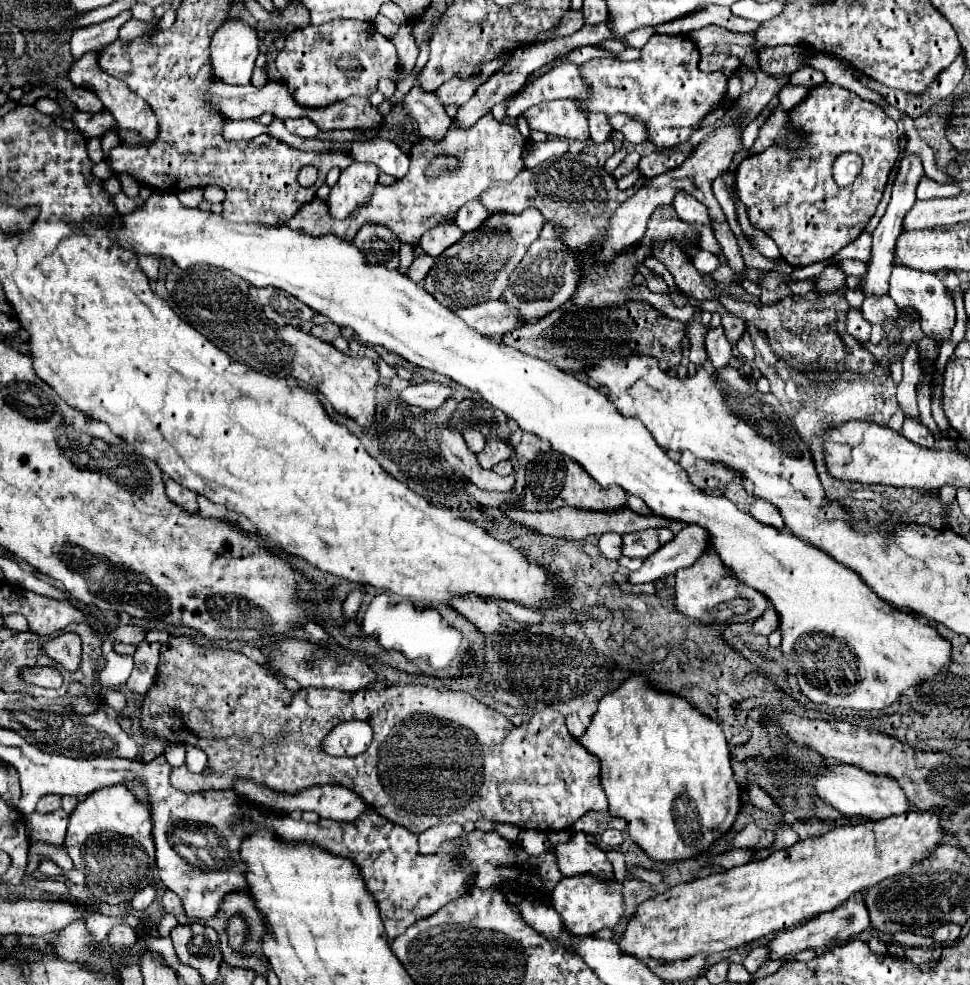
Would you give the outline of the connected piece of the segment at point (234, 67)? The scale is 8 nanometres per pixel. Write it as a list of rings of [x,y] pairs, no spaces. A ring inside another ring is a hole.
[[[228,20],[216,30],[210,44],[210,62],[214,78],[244,86],[250,84],[254,60],[258,56],[258,36],[244,20]]]

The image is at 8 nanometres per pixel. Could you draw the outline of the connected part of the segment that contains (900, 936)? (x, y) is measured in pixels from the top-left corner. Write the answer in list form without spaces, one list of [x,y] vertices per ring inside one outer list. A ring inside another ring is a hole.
[[[897,932],[893,935],[896,944],[903,947],[931,947],[933,938],[916,935],[912,932]]]

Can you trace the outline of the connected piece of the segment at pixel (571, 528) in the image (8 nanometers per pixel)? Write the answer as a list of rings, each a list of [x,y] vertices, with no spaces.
[[[558,508],[558,510],[550,510],[550,512],[522,512],[522,510],[504,510],[504,516],[508,516],[512,522],[534,530],[542,536],[552,536],[552,538],[564,538],[564,540],[582,540],[586,536],[600,536],[606,532],[618,532],[618,534],[626,534],[626,532],[640,532],[646,528],[662,528],[668,526],[668,520],[660,518],[660,516],[640,516],[634,514],[630,508],[622,508],[616,512],[592,512],[592,510],[576,510],[576,508]]]

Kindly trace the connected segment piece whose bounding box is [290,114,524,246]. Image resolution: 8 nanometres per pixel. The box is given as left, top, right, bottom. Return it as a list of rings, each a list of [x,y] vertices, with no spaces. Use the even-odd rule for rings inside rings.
[[[492,114],[482,116],[472,128],[460,130],[460,128],[450,128],[448,136],[444,136],[444,140],[420,140],[410,148],[410,172],[402,178],[396,180],[392,186],[376,186],[372,198],[368,204],[362,204],[362,208],[358,208],[356,212],[352,212],[350,216],[346,216],[344,220],[336,220],[334,216],[328,216],[328,202],[320,200],[320,198],[312,198],[308,204],[304,204],[304,208],[300,208],[300,212],[296,212],[296,216],[292,216],[290,224],[294,222],[302,222],[304,220],[304,232],[308,232],[310,236],[324,236],[324,234],[334,234],[340,236],[340,240],[352,240],[356,236],[356,232],[362,228],[364,222],[376,222],[376,224],[384,224],[388,226],[400,242],[408,242],[408,244],[418,244],[420,236],[440,224],[440,222],[454,222],[454,214],[460,206],[464,206],[470,200],[478,200],[480,192],[486,190],[494,180],[510,180],[514,178],[520,170],[524,168],[524,138],[520,136],[516,126],[510,126],[508,122],[496,122],[492,118]],[[438,156],[454,156],[458,160],[458,166],[450,172],[442,172],[438,174],[434,180],[428,180],[426,170],[430,168],[432,160]]]

